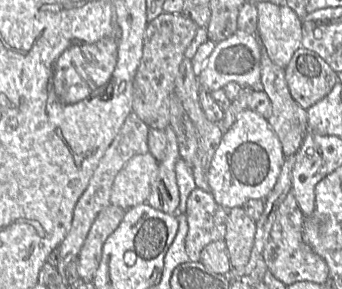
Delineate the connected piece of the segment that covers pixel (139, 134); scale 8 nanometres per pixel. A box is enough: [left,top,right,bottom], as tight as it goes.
[58,112,150,268]

